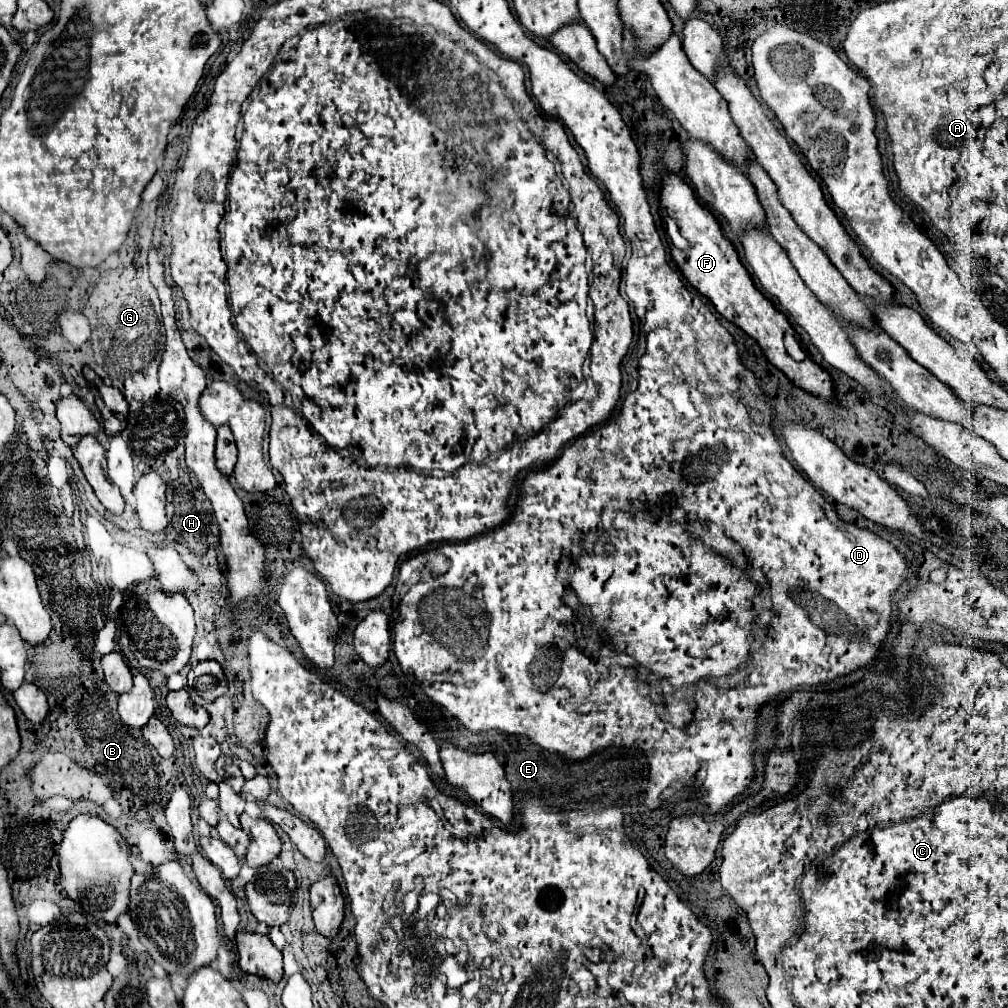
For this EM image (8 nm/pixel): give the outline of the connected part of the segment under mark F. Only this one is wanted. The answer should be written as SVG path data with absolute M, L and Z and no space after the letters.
M667 169L662 176L660 201L661 207L667 209L667 215L677 221L679 233L691 243L691 249L687 251L679 251L675 247L671 249L671 257L677 263L679 271L685 275L685 279L715 305L717 313L721 313L727 321L741 327L747 335L751 335L759 343L767 359L779 371L783 371L795 385L825 399L833 397L831 377L817 363L813 363L809 355L805 357L805 361L799 363L787 353L783 337L787 331L793 331L789 321L785 319L783 313L775 309L775 305L763 293L757 291L757 287L751 281L751 275L739 261L737 249L731 245L731 241L725 239L717 217L697 201L693 189L681 177L673 175Z

